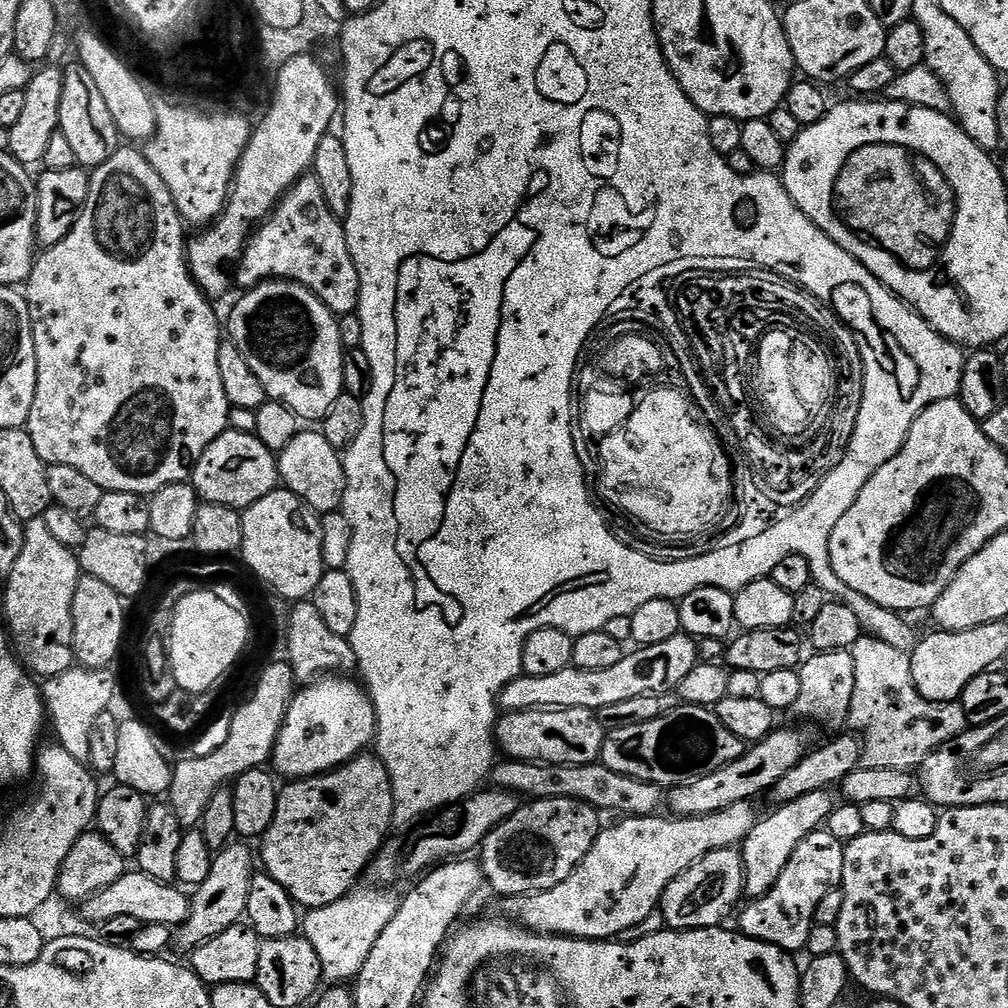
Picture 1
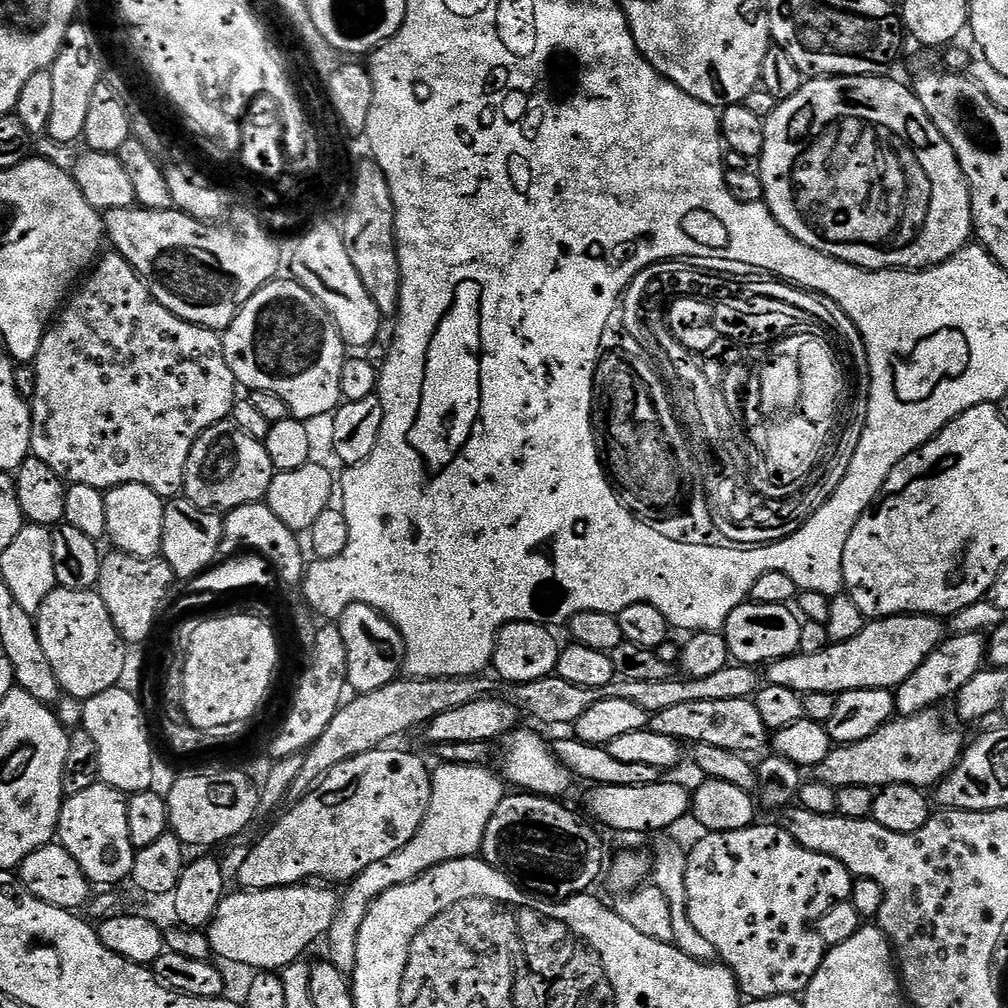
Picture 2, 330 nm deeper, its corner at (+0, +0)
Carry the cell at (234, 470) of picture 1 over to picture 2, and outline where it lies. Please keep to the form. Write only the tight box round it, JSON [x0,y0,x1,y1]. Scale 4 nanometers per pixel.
[183,419,274,514]

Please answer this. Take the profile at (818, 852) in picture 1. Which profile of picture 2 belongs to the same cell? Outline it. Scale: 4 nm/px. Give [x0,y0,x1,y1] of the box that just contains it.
[686,822,852,1000]

